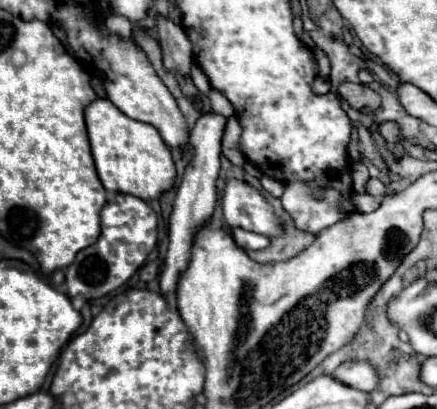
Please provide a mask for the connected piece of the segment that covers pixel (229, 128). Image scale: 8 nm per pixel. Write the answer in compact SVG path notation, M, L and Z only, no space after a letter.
M229 117L225 131L223 131L223 139L221 139L222 155L225 156L233 165L243 166L245 157L241 149L239 149L239 121L237 117Z

